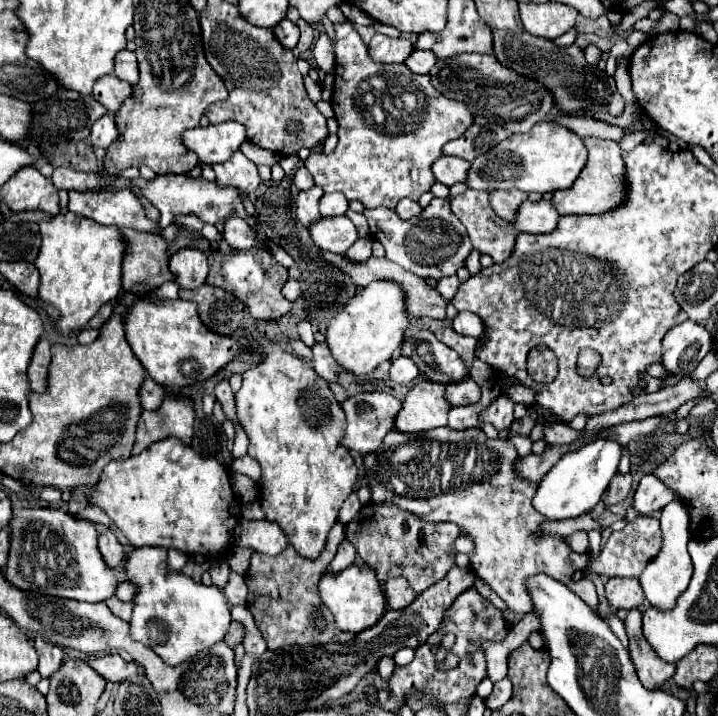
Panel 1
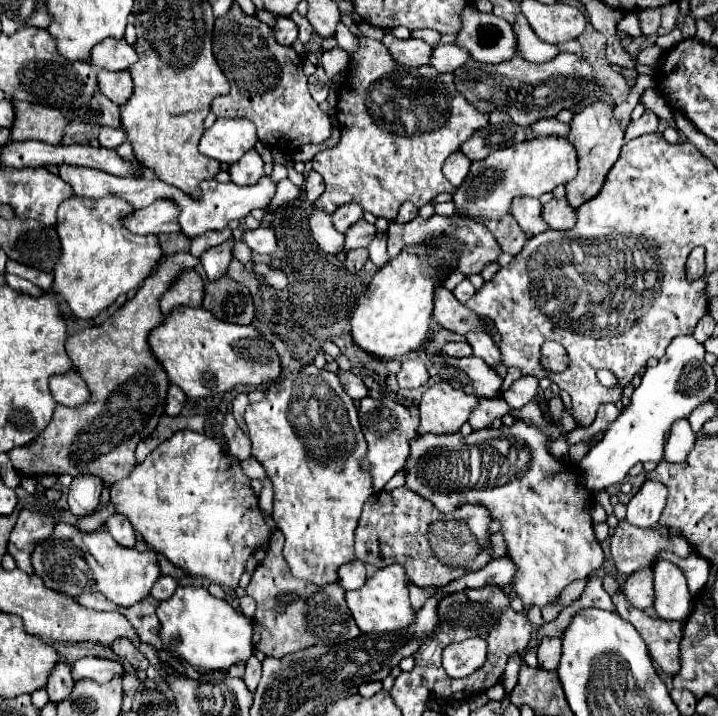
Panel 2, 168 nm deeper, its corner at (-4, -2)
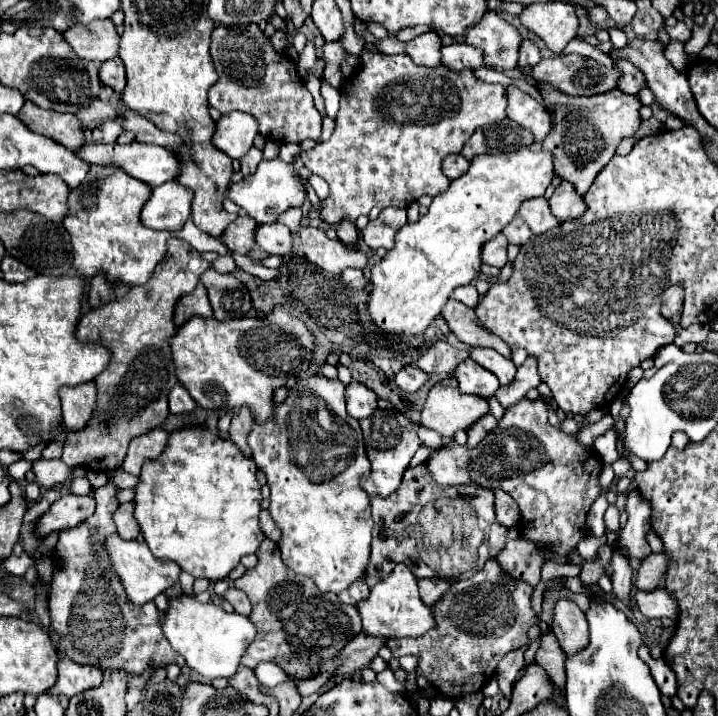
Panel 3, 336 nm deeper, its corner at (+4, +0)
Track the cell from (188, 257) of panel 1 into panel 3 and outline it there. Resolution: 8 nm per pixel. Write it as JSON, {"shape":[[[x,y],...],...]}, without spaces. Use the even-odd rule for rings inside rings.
{"shape":[[[239,216],[235,222],[229,224],[221,242],[227,244],[227,248],[233,252],[247,254],[255,246],[255,230],[257,230],[255,220],[251,220],[249,216]]]}

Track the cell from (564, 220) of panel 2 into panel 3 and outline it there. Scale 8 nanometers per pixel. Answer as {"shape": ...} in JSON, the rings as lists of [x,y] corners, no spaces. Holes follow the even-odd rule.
{"shape":[[[563,180],[563,182],[555,188],[553,196],[549,198],[549,206],[551,206],[551,212],[553,212],[559,220],[579,218],[579,216],[585,212],[585,208],[587,208],[583,196],[577,194],[575,186],[573,186],[571,182],[567,182],[567,180]]]}

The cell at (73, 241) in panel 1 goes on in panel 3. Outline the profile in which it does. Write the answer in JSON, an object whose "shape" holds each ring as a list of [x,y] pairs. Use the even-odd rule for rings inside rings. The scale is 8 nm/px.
{"shape":[[[91,164],[85,180],[69,194],[69,214],[63,220],[65,230],[71,234],[73,266],[87,280],[95,270],[105,270],[109,282],[121,282],[127,286],[145,284],[155,266],[167,252],[169,232],[151,230],[141,224],[141,208],[151,198],[151,186],[129,176],[123,168],[113,164]]]}

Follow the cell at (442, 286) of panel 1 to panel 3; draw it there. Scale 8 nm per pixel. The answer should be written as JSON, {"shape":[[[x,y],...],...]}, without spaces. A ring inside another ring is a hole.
{"shape":[[[469,284],[469,288],[457,288],[457,292],[453,292],[453,298],[463,302],[469,308],[477,308],[479,304],[479,294],[477,294],[475,284]]]}

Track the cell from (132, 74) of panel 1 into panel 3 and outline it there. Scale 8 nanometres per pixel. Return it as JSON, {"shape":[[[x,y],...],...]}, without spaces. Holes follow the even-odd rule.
{"shape":[[[93,20],[91,24],[73,24],[63,32],[67,44],[77,52],[77,56],[93,62],[105,62],[115,58],[119,52],[119,34],[115,24],[105,20]]]}

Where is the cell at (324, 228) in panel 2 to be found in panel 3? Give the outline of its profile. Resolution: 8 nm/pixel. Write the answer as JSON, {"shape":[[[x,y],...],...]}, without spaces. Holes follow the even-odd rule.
{"shape":[[[307,226],[301,232],[301,248],[311,264],[331,274],[341,274],[345,268],[367,266],[367,256],[361,250],[347,250],[339,240],[329,240],[321,228]]]}

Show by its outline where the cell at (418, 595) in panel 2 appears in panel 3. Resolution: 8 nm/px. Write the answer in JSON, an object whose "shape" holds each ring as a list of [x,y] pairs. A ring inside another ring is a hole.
{"shape":[[[425,578],[425,580],[419,580],[421,598],[429,606],[433,606],[449,588],[451,588],[451,582],[449,580],[441,580],[441,578]]]}

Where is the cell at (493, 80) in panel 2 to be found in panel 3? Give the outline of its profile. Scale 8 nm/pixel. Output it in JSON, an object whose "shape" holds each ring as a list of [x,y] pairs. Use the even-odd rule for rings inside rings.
{"shape":[[[561,54],[555,58],[543,58],[529,74],[545,80],[565,94],[573,96],[593,96],[617,88],[621,78],[619,68],[607,68],[593,58],[579,54]]]}

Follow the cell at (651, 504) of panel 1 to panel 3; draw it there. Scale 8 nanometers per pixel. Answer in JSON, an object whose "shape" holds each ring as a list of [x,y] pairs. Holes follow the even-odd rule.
{"shape":[[[631,490],[627,496],[627,512],[629,520],[617,532],[607,532],[607,544],[617,550],[623,548],[629,552],[629,558],[643,560],[651,548],[647,544],[647,532],[651,530],[649,524],[649,502],[641,496],[641,492]]]}

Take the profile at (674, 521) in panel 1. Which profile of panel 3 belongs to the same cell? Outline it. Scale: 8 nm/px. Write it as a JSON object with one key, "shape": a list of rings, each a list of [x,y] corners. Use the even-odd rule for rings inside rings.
{"shape":[[[657,588],[651,592],[637,591],[633,596],[637,610],[645,616],[645,618],[677,618],[677,602],[673,600],[673,596],[669,596],[669,592],[665,588]]]}

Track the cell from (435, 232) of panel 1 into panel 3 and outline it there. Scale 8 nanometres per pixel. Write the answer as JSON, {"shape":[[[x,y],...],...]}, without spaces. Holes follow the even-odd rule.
{"shape":[[[497,234],[493,240],[489,240],[489,244],[485,244],[483,248],[483,262],[485,264],[491,264],[491,266],[497,266],[497,268],[503,268],[509,260],[507,260],[507,238],[503,234]]]}

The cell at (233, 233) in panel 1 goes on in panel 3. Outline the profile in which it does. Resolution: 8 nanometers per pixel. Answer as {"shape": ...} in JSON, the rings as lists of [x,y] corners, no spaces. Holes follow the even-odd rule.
{"shape":[[[263,224],[257,228],[257,244],[269,254],[289,254],[291,252],[291,230],[285,224]]]}

